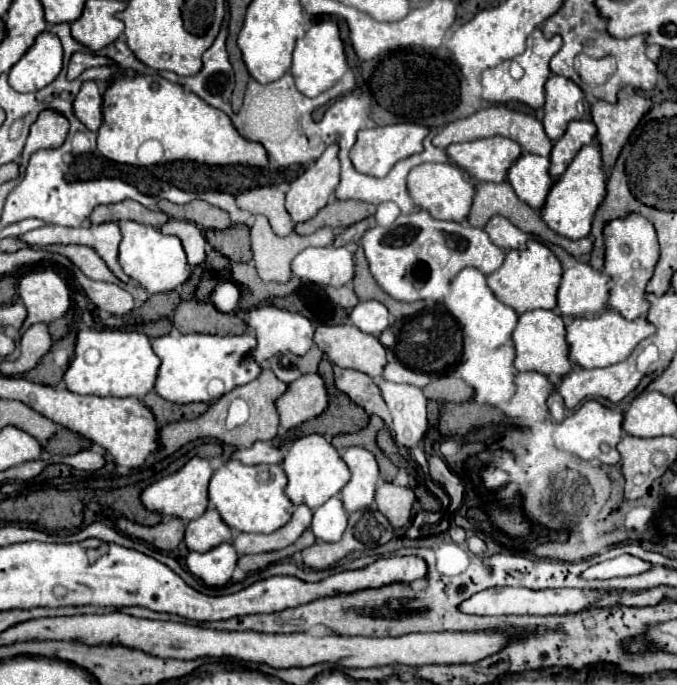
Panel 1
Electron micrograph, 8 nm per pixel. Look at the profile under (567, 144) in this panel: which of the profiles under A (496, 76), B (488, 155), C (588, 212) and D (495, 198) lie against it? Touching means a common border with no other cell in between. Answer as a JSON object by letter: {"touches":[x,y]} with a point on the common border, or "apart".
{"A":"apart","B":"apart","C":{"touches":[573,159]},"D":"apart"}

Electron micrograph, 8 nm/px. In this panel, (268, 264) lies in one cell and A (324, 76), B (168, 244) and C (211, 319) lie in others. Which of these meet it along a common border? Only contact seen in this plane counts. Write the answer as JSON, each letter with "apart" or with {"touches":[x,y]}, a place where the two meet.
{"A":"apart","B":"apart","C":"apart"}

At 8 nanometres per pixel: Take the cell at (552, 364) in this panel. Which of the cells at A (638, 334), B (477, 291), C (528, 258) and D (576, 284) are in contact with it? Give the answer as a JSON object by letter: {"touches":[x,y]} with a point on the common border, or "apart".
{"A":{"touches":[567,346]},"B":{"touches":[514,328]},"C":{"touches":[537,309]},"D":{"touches":[560,314]}}

